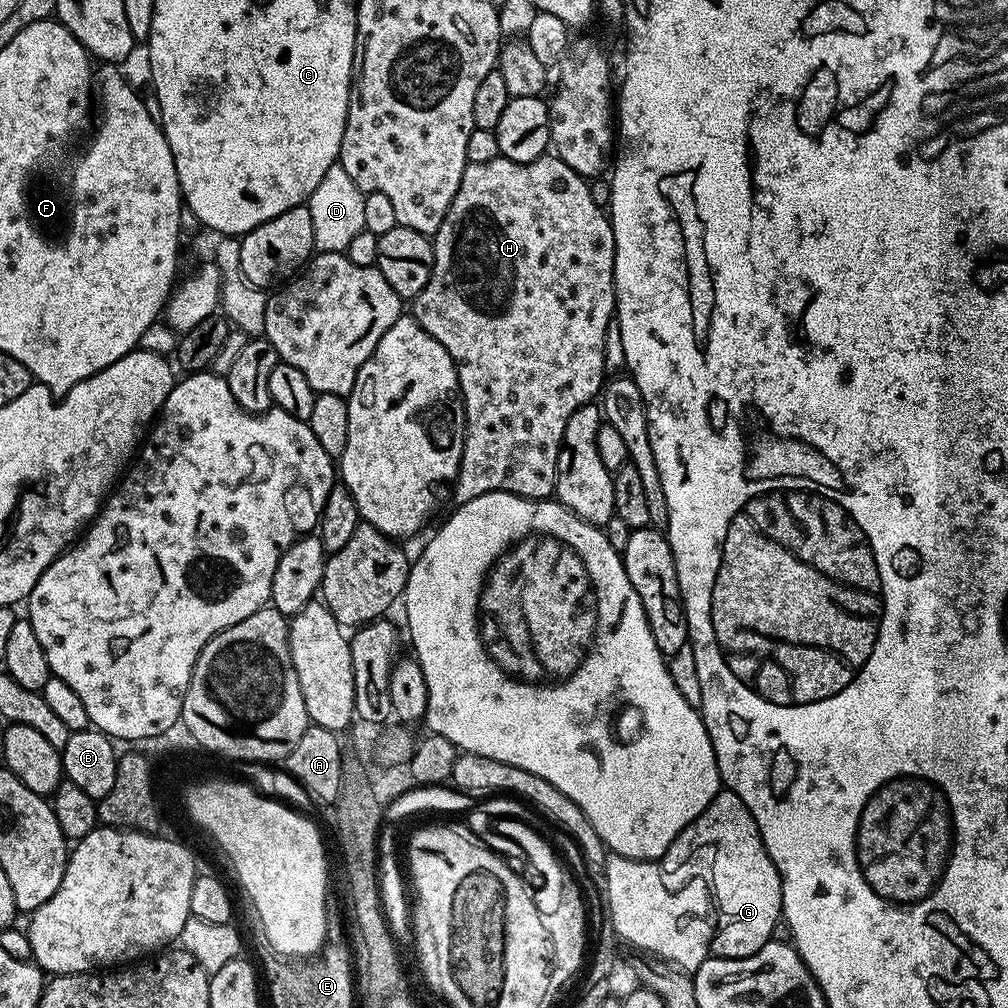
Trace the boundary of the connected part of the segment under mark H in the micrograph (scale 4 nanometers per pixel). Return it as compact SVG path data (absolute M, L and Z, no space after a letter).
M555 154L539 156L534 162L519 164L513 160L499 159L494 162L478 162L467 164L462 174L462 182L458 186L458 194L454 194L454 202L437 230L433 248L432 273L426 286L411 301L410 312L416 321L442 346L446 346L446 354L456 363L456 373L460 390L459 399L464 402L464 449L460 459L460 469L456 475L454 496L457 505L470 502L470 498L478 498L491 492L509 492L531 500L546 500L556 490L556 467L560 443L566 430L566 422L574 410L584 404L593 403L601 395L606 383L604 367L604 343L607 326L614 318L616 311L616 287L614 286L614 258L616 243L612 233L612 221L602 209L596 205L592 192L588 189L589 181L579 176L566 162L562 162Z

